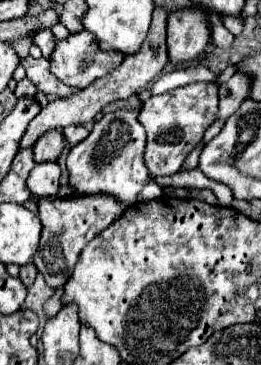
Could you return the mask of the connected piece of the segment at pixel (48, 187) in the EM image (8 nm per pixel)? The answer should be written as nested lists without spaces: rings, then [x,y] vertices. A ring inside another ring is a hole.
[[[44,162],[44,164],[36,164],[26,180],[28,190],[32,192],[32,196],[36,200],[40,198],[56,198],[58,190],[60,190],[60,166],[58,162]]]

